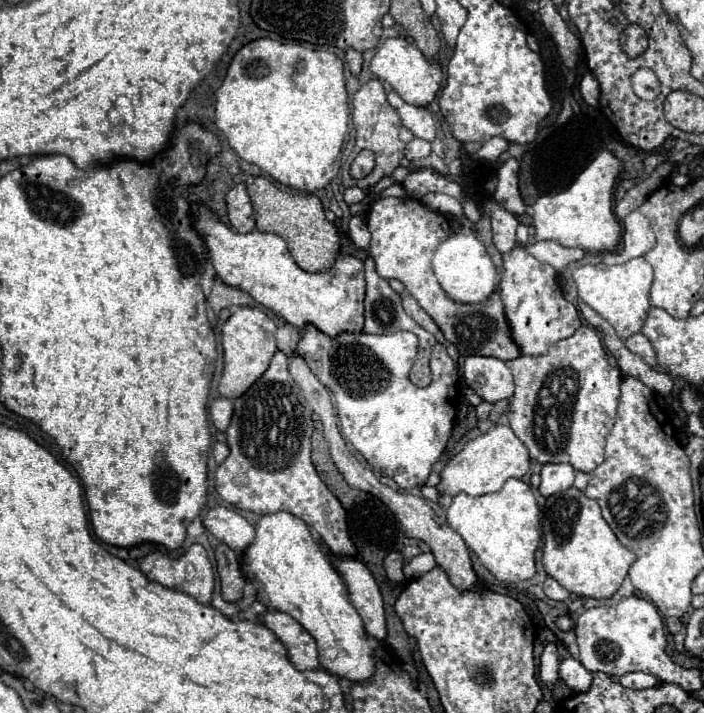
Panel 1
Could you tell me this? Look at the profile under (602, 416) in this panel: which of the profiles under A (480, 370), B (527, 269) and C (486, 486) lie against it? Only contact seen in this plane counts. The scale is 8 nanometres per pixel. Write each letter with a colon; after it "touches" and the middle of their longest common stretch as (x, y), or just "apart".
A: touches (514, 389)
B: touches (551, 345)
C: touches (521, 442)

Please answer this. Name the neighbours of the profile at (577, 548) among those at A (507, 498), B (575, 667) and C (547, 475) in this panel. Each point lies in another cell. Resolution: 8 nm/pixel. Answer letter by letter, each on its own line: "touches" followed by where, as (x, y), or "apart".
A: touches (542, 528)
B: apart
C: touches (559, 491)

